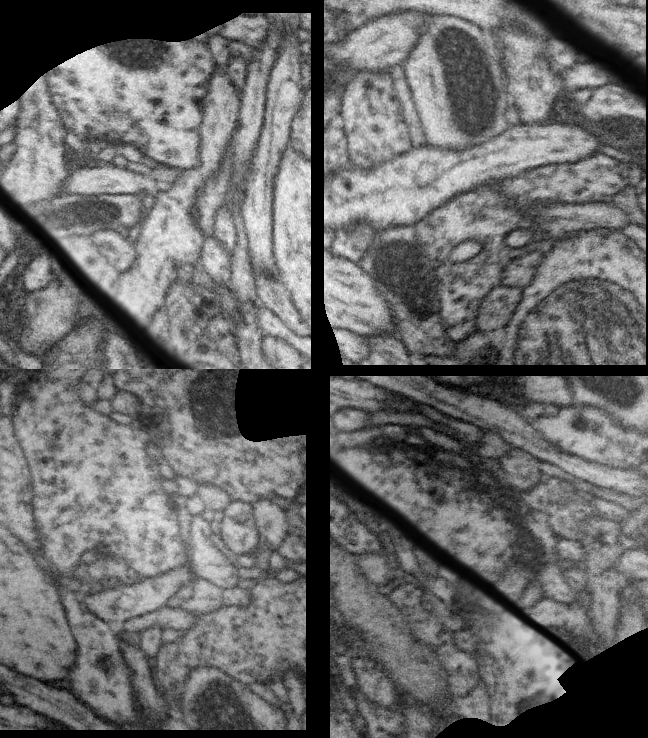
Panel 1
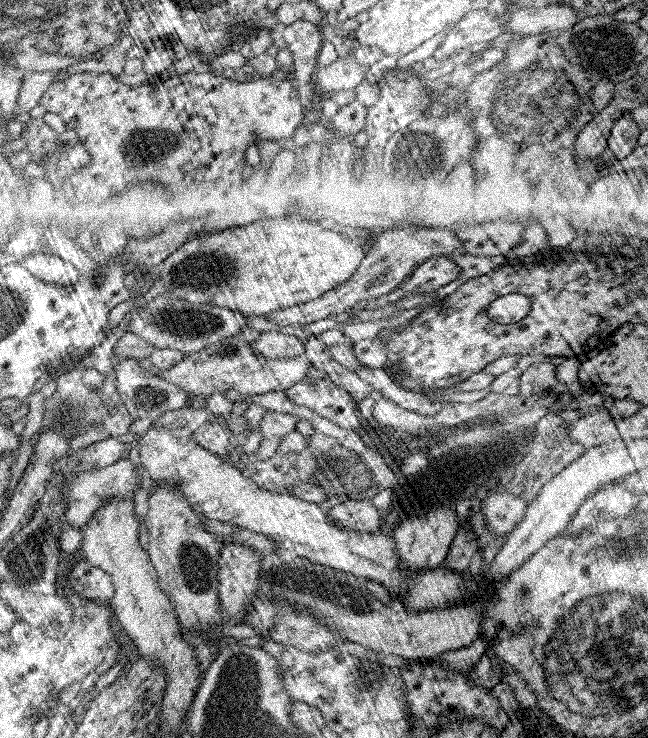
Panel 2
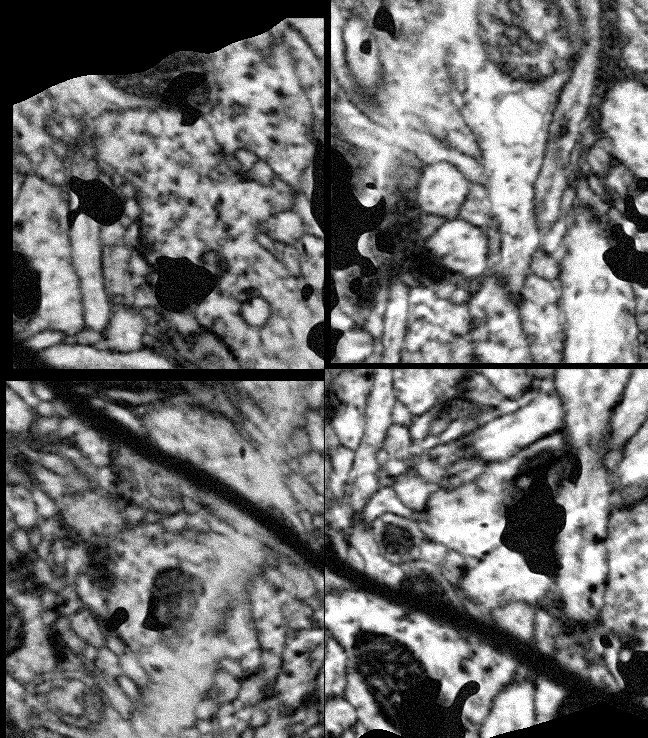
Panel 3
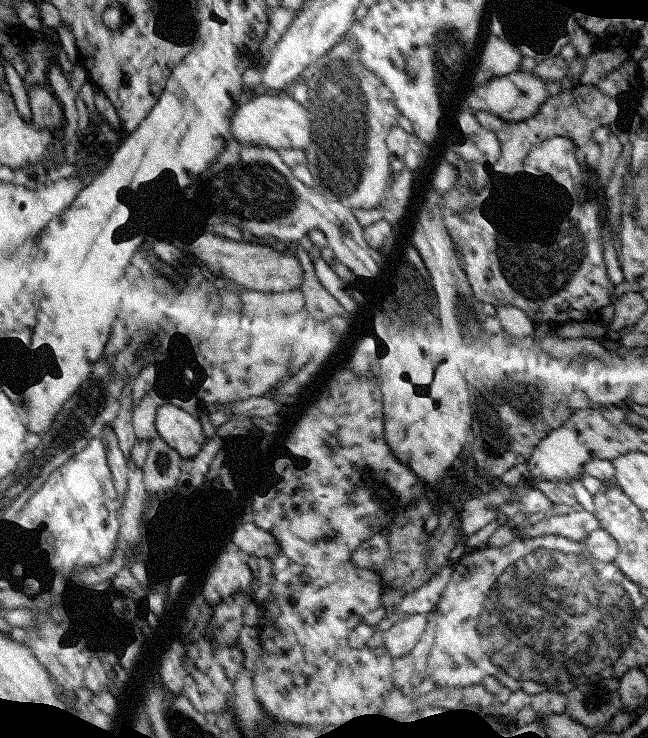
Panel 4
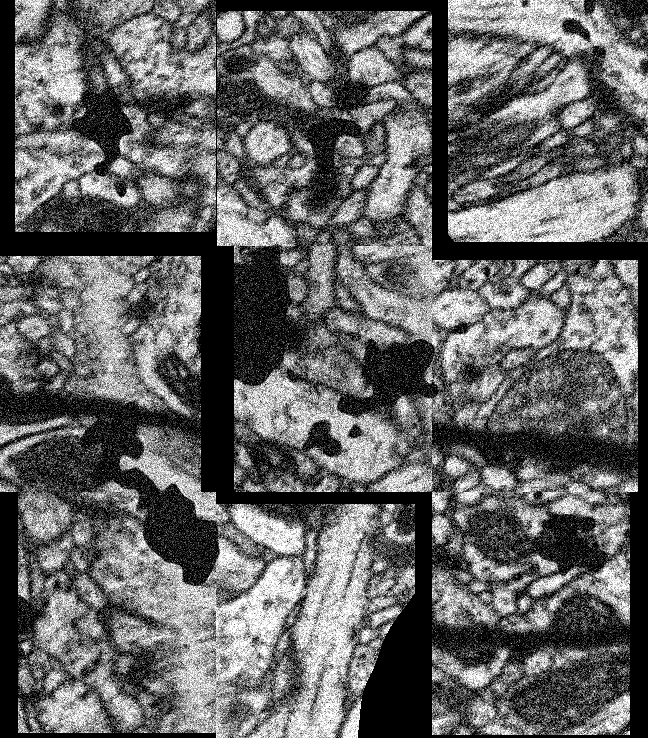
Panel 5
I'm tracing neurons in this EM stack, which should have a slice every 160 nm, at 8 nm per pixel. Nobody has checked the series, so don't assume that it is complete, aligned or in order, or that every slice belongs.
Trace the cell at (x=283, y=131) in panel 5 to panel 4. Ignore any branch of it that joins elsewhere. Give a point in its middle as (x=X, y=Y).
(x=277, y=121)

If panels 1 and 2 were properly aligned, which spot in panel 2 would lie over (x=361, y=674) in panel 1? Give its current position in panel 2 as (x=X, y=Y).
(x=610, y=501)

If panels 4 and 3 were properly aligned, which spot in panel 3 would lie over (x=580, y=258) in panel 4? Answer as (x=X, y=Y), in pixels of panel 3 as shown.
(x=159, y=639)

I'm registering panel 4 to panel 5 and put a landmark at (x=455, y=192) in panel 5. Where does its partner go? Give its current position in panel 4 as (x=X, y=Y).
(x=4, y=79)

